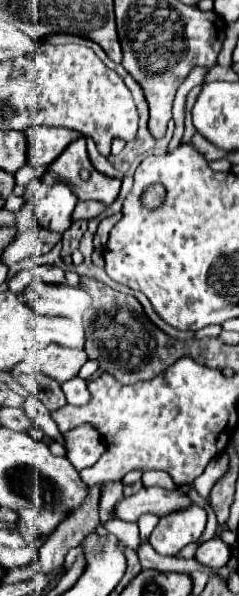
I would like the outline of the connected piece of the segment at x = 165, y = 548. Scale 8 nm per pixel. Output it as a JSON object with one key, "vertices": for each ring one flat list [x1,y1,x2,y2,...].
{"vertices":[[198,505,174,511,160,519,160,525,150,535,150,545,160,555,176,555,188,543,196,543,206,527,206,511]]}

